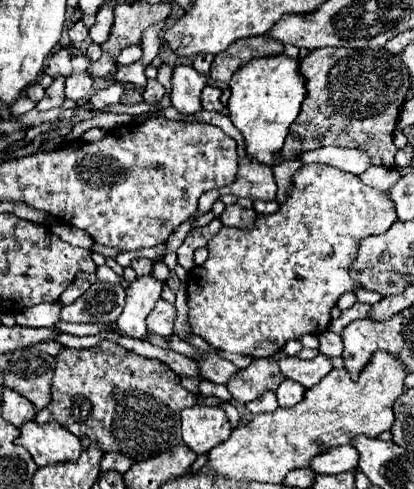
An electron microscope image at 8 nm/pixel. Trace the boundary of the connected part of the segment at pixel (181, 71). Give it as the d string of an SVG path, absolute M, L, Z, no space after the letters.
M177 66L173 70L173 90L171 90L171 104L183 114L191 116L199 112L201 106L201 92L207 84L207 76L199 74L193 66Z

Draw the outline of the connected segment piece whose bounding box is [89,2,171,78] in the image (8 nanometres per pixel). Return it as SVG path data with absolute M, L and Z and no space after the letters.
M133 2L133 4L119 4L115 6L115 22L111 28L109 40L101 46L103 54L97 62L91 64L89 74L91 76L111 76L117 66L117 56L127 46L137 46L143 38L143 32L165 20L171 12L171 4L161 2L155 6L149 6L145 2Z

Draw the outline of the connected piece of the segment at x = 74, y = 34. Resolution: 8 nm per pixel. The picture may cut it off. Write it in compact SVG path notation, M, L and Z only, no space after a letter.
M81 20L69 28L69 40L71 40L71 44L81 44L87 38L89 38L89 30L85 28L85 24Z

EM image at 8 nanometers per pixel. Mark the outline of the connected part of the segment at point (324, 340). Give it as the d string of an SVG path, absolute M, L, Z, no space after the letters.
M325 330L325 332L319 334L319 340L321 340L319 352L323 352L325 356L339 358L343 354L343 340L341 340L339 334L335 334L331 330Z

